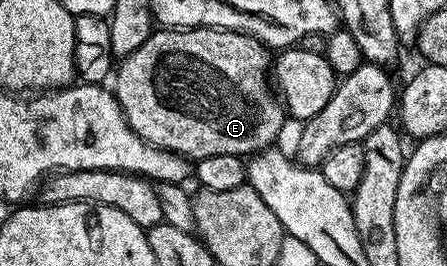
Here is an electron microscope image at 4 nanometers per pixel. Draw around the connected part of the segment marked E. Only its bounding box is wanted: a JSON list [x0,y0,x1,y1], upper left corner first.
[113,27,285,162]

